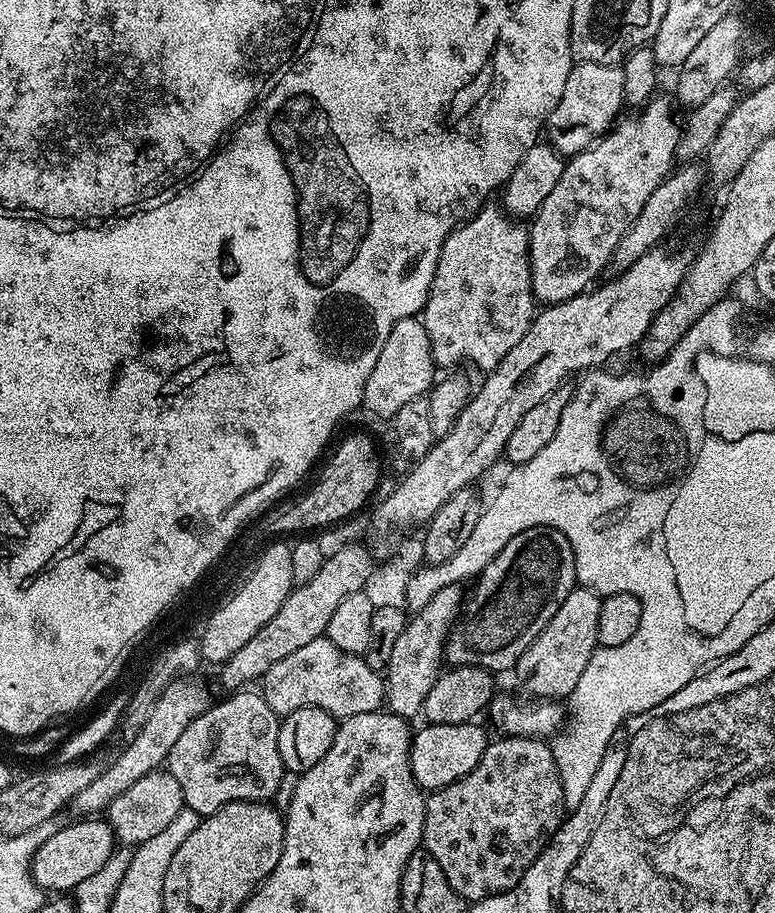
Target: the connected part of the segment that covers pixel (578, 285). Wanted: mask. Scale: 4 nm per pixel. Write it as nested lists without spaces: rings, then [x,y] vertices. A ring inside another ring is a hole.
[[[653,95],[652,99],[637,111],[640,112],[637,116],[625,115],[596,143],[571,157],[565,163],[562,178],[558,178],[554,190],[550,190],[546,202],[542,202],[536,215],[531,217],[528,228],[528,265],[532,292],[541,305],[561,304],[580,295],[593,283],[591,280],[603,268],[609,267],[614,246],[618,246],[618,241],[622,239],[622,234],[626,234],[634,218],[642,214],[642,206],[646,206],[650,194],[654,194],[657,186],[673,171],[672,155],[680,141],[681,125],[678,120],[676,124],[671,102],[660,95]]]

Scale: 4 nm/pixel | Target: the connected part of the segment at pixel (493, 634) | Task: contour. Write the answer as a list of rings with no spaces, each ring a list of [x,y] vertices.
[[[534,526],[530,530],[522,530],[522,534],[514,534],[502,550],[475,577],[472,593],[467,593],[460,614],[453,624],[448,640],[444,644],[444,659],[449,665],[484,668],[491,674],[498,674],[515,669],[518,658],[542,634],[546,622],[554,618],[558,606],[566,602],[566,594],[577,587],[576,559],[570,542],[566,542],[566,534],[562,530],[554,530],[550,526]]]

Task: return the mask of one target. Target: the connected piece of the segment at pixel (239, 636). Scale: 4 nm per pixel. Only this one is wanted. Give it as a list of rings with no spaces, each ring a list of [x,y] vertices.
[[[278,542],[268,555],[264,556],[263,564],[259,564],[257,571],[249,578],[244,591],[208,624],[208,633],[204,635],[201,650],[202,659],[209,661],[213,666],[224,664],[234,658],[234,654],[238,654],[238,650],[242,650],[242,646],[246,646],[246,642],[250,642],[250,638],[254,638],[254,634],[258,634],[258,630],[262,630],[262,626],[266,626],[266,622],[274,618],[274,614],[278,614],[282,602],[286,602],[294,587],[291,553],[291,543]]]

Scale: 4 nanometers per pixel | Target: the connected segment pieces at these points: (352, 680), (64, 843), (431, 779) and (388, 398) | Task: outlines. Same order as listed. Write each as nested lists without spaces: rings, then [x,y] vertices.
[[[326,638],[315,640],[300,649],[294,650],[294,654],[286,654],[282,662],[270,666],[270,670],[262,677],[262,695],[264,700],[274,710],[276,715],[283,718],[299,708],[321,708],[337,718],[353,716],[354,714],[366,714],[375,712],[385,703],[384,690],[386,680],[381,673],[376,672],[365,662],[363,656],[355,656],[346,650],[338,650],[334,642]]]
[[[80,818],[77,824],[67,824],[59,828],[42,846],[32,859],[32,881],[48,894],[68,894],[90,874],[95,874],[118,847],[116,835],[112,833],[107,819]]]
[[[476,722],[460,725],[425,723],[424,728],[412,732],[410,770],[419,788],[422,790],[445,788],[458,782],[458,778],[470,774],[470,770],[478,766],[478,758],[482,758],[490,742],[490,736],[487,736],[477,724]]]
[[[402,318],[402,322],[390,330],[390,338],[386,338],[386,346],[382,346],[382,354],[378,354],[378,362],[374,362],[370,378],[366,378],[363,407],[379,416],[395,418],[406,402],[427,397],[437,376],[438,365],[432,357],[430,334],[426,334],[423,319]]]

